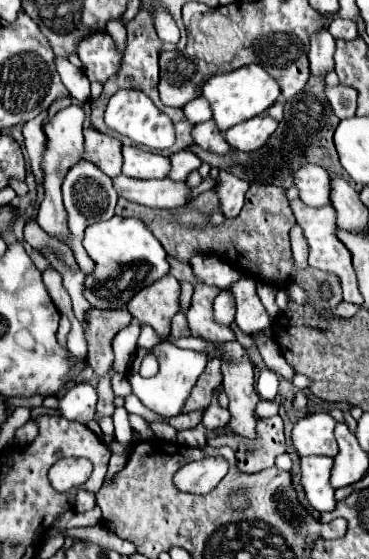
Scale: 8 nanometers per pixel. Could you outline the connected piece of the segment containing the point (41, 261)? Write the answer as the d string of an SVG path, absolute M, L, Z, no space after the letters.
M23 241L23 246L25 248L25 251L30 257L32 257L32 261L34 261L34 265L40 269L40 271L44 271L44 269L48 269L48 267L52 267L50 265L50 261L38 251L38 249L34 249L34 247L30 247L30 244L28 244L26 241Z

